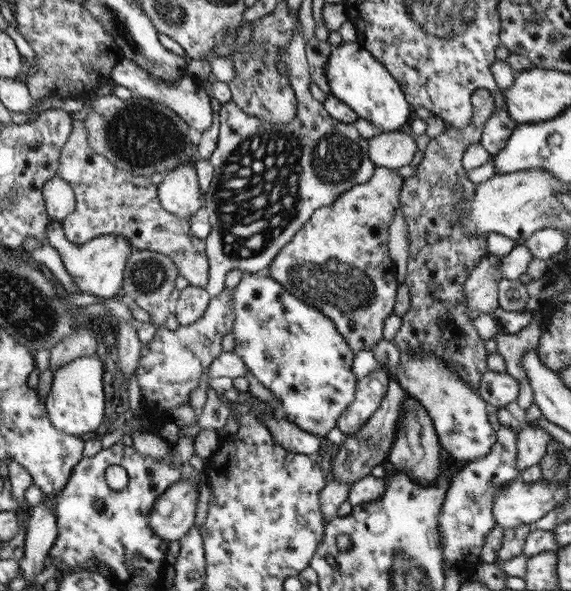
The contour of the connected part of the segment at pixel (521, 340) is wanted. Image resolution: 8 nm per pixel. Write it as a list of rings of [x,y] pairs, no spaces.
[[[530,311],[532,320],[516,334],[497,333],[494,339],[497,342],[497,350],[505,360],[506,373],[517,379],[519,392],[517,406],[521,410],[525,410],[525,418],[527,418],[527,410],[534,403],[534,392],[527,372],[521,361],[523,355],[529,351],[536,350],[538,341],[542,335],[543,325],[541,324],[542,315],[537,311]]]

